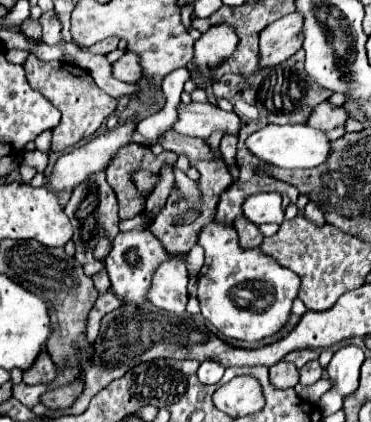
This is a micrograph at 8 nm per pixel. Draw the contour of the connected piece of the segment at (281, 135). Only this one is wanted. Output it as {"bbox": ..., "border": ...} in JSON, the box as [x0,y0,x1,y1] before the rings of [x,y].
{"bbox":[247,124,331,168],"border":[[[269,124],[247,138],[247,148],[261,160],[279,168],[315,168],[327,160],[331,154],[331,140],[323,130],[311,128],[307,124],[295,126],[275,126]]]}

